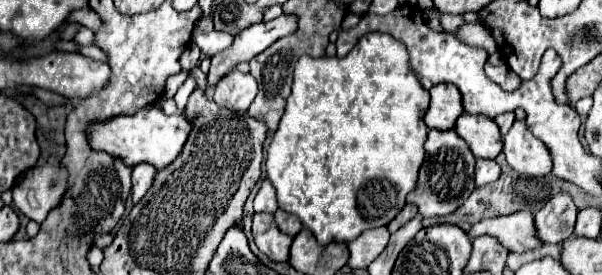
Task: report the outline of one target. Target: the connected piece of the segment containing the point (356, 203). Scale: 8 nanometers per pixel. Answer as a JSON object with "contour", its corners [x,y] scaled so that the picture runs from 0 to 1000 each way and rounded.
{"contour":[[[610,120],[606,135],[596,142],[596,156],[586,171],[586,185],[563,215],[563,207],[533,207],[533,215],[523,215],[523,207],[513,207],[513,200],[503,200],[493,236],[490,236],[490,265],[487,265],[487,324],[483,324],[483,345],[477,360],[477,389],[473,389],[473,411],[467,425],[467,447],[463,447],[463,469],[457,476],[453,491],[453,513],[444,542],[444,644],[447,658],[453,665],[453,680],[460,687],[460,731],[463,731],[463,753],[477,775],[487,775],[500,796],[503,825],[520,840],[523,869],[530,891],[547,891],[553,876],[586,876],[593,869],[603,840],[610,833],[620,833],[620,825],[633,825],[633,818],[643,818],[673,745],[673,716],[676,702],[689,680],[693,665],[693,636],[696,636],[696,615],[703,600],[703,578],[706,578],[706,513],[709,513],[709,455],[703,447],[703,418],[713,389],[713,331],[706,331],[699,316],[699,302],[693,295],[686,251],[679,244],[679,200],[676,200],[676,178],[666,149],[659,149],[656,135],[650,127],[636,127],[636,120]]]}

